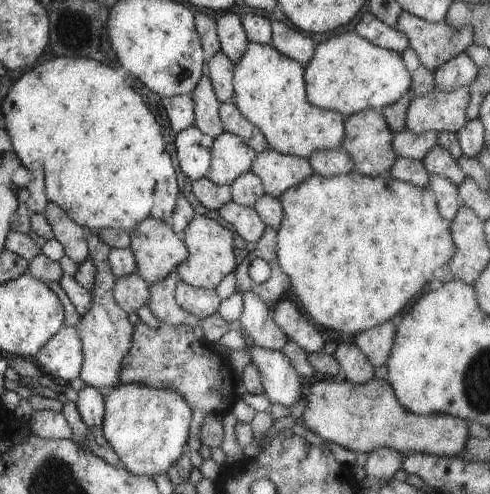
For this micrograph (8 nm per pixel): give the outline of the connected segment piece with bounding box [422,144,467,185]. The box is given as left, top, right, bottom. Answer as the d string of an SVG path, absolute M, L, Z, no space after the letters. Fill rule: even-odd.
M442 144L434 145L434 148L423 156L422 162L431 176L445 176L455 185L461 185L467 177L465 171L457 163L457 158Z

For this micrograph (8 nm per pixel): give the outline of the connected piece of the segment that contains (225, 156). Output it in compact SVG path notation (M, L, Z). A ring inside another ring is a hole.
M224 132L212 146L212 166L207 176L219 185L232 185L234 180L252 168L257 152L242 137Z

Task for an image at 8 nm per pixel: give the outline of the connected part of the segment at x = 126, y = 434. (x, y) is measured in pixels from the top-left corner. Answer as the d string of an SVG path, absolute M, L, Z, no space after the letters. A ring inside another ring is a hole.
M130 383L112 387L104 396L105 414L101 426L108 446L112 447L123 465L140 476L156 476L182 456L188 440L192 409L186 399L171 388Z

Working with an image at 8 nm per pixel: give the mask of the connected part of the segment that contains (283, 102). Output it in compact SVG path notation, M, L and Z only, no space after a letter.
M249 42L244 56L235 63L232 102L266 136L269 148L287 155L308 158L314 151L335 149L345 140L346 117L318 108L307 95L305 66L270 45Z

